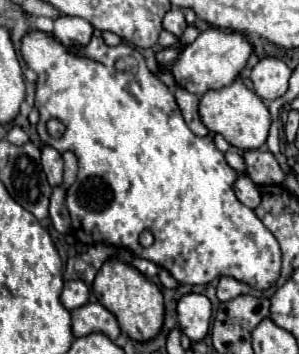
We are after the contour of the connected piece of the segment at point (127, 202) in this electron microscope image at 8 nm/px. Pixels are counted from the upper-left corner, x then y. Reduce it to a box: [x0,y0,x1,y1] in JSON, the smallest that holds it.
[21,31,281,289]

